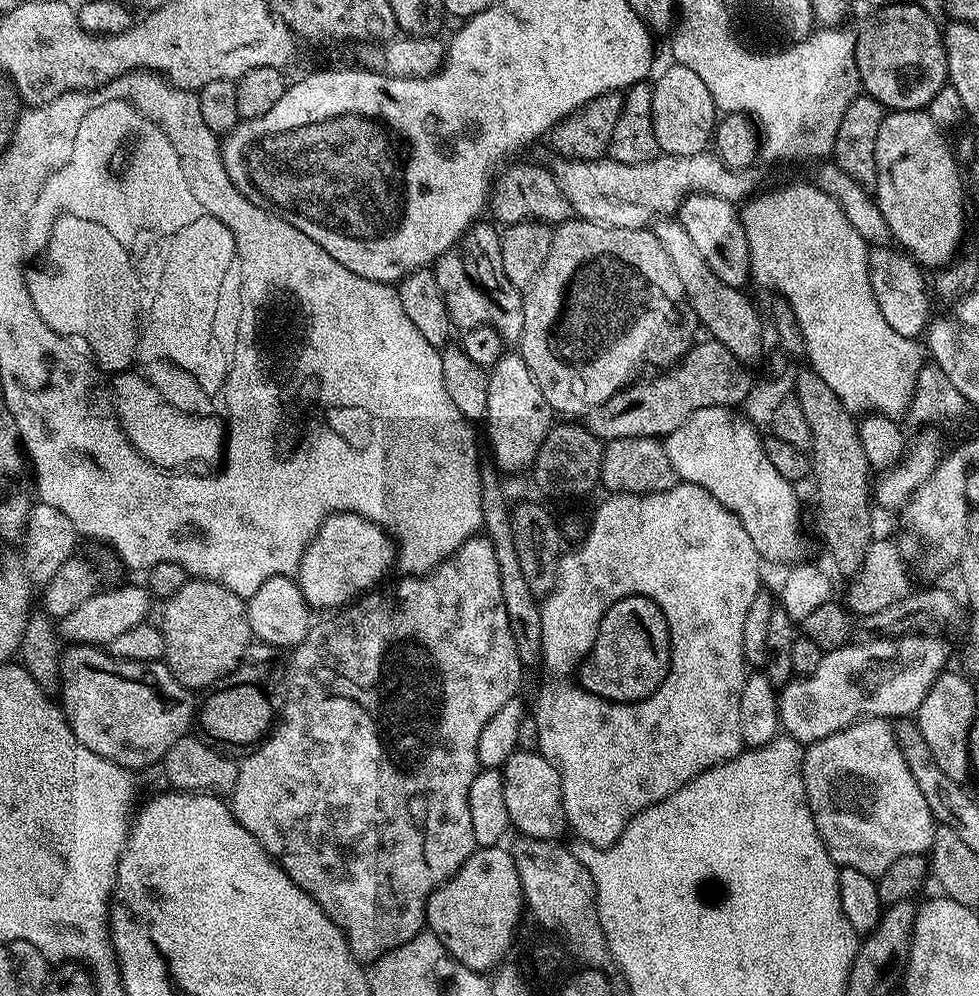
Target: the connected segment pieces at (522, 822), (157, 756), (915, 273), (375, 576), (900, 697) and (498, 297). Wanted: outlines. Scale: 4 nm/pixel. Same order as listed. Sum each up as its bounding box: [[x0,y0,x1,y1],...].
[[503,750,566,841],[58,644,198,770],[868,246,930,338],[294,512,397,610],[779,634,949,746],[434,222,524,342]]

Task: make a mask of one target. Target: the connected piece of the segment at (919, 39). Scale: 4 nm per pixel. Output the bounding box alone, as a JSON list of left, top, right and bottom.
[854,4,948,112]

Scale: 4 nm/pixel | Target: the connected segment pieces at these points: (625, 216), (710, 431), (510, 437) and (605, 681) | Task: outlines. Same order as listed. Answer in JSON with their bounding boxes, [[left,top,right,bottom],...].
[[550,150,757,228],[663,406,804,561],[486,350,554,473],[578,596,672,704]]

